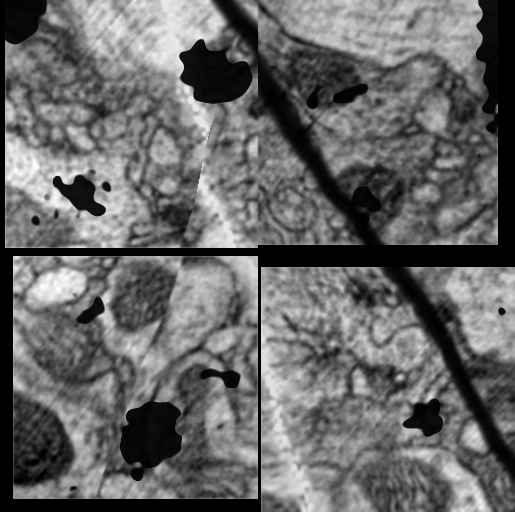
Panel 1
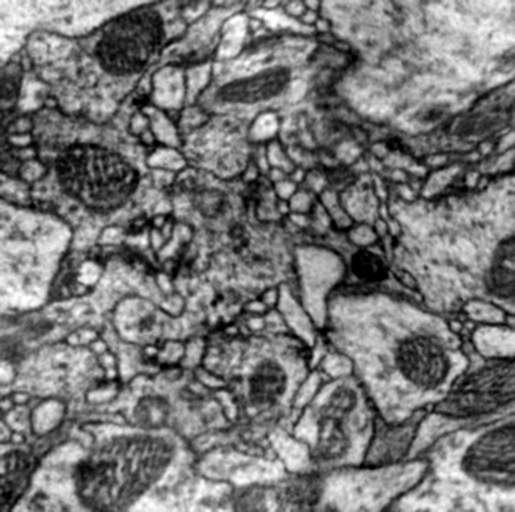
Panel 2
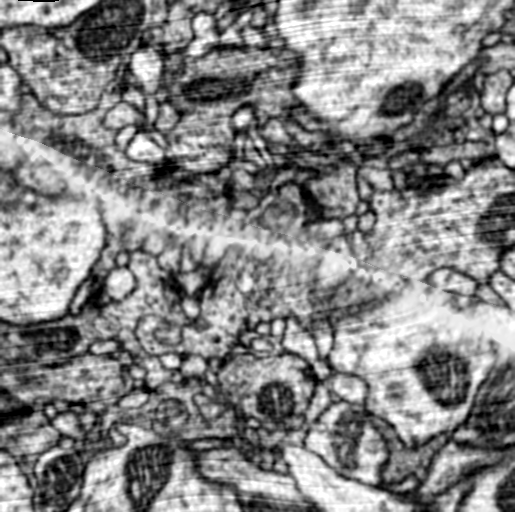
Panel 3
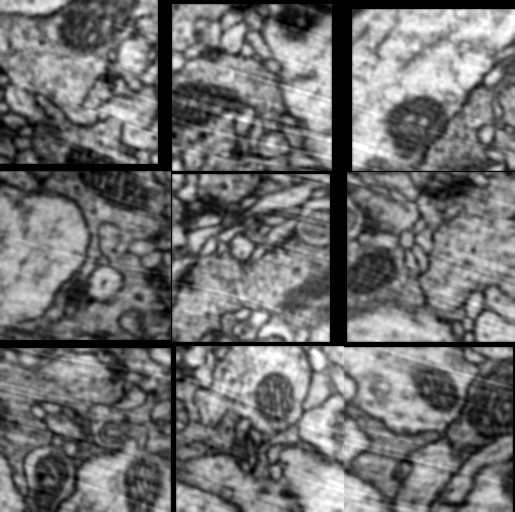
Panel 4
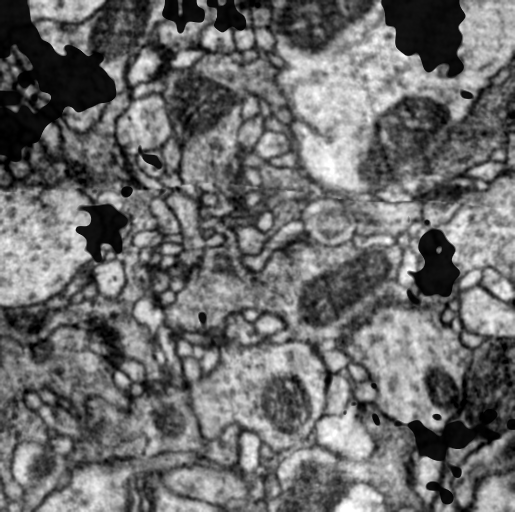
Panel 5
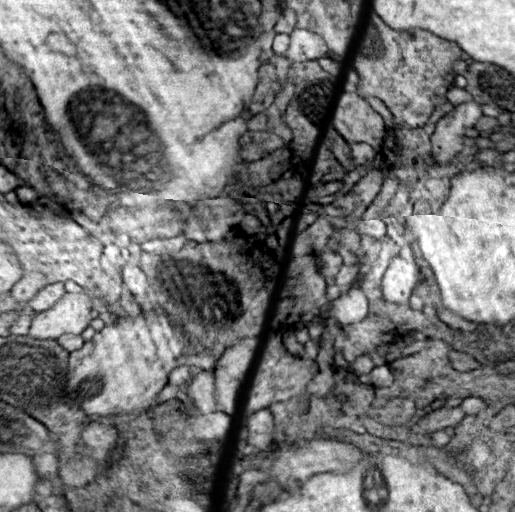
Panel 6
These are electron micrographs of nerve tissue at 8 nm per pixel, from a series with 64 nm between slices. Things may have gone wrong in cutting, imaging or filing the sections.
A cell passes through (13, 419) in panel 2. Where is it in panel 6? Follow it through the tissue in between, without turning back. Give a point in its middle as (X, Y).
(440, 419)

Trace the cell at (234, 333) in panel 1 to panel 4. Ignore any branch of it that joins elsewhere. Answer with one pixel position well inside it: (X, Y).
(344, 388)

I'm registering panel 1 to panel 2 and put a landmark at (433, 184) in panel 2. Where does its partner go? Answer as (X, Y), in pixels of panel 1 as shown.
(82, 137)

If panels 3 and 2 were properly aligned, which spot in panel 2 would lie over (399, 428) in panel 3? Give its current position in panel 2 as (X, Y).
(383, 406)

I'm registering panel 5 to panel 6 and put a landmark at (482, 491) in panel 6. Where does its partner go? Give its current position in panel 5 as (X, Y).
(23, 503)

